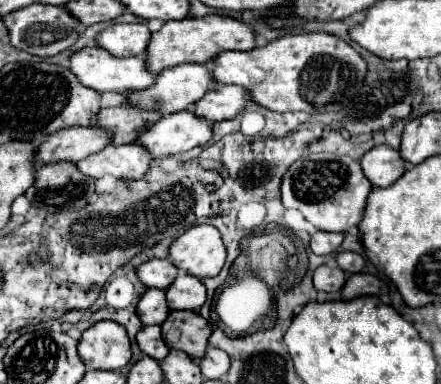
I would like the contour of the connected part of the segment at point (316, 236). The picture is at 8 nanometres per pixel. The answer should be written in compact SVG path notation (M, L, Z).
M314 231L310 237L310 249L316 255L328 255L336 253L344 235L342 233L328 233L328 231Z

